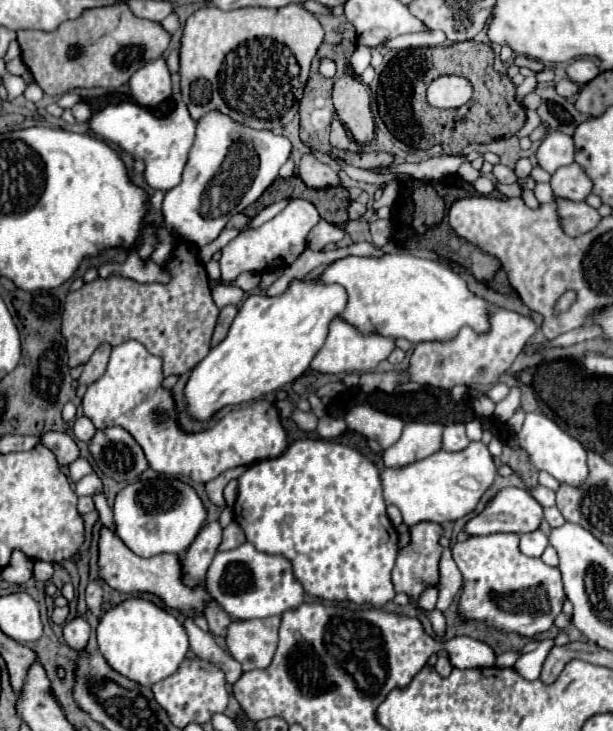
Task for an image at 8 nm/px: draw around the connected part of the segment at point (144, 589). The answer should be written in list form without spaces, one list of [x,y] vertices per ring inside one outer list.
[[[107,527],[101,529],[99,537],[99,577],[119,593],[151,593],[163,599],[163,603],[171,609],[181,611],[185,617],[199,617],[203,609],[213,601],[211,595],[203,589],[203,585],[189,587],[183,583],[181,557],[173,553],[163,553],[155,557],[137,557],[115,533]]]

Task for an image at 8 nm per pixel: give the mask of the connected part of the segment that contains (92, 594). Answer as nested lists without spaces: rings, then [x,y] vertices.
[[[95,579],[95,581],[91,581],[91,583],[87,585],[87,595],[85,595],[85,599],[87,599],[89,609],[91,609],[95,615],[101,615],[103,589],[101,589],[101,585],[99,585],[99,581],[97,581],[97,579]]]

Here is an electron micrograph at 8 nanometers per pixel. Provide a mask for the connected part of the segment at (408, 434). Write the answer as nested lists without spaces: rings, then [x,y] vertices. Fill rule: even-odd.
[[[405,423],[399,441],[383,453],[383,461],[385,465],[409,465],[411,461],[429,457],[441,449],[441,437],[443,425],[439,423]]]

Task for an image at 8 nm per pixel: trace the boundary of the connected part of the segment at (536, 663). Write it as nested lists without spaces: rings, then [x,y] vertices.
[[[543,639],[535,651],[523,655],[523,657],[515,663],[515,669],[517,669],[523,677],[527,677],[527,679],[539,679],[541,665],[543,665],[543,661],[547,659],[547,655],[549,655],[549,651],[553,649],[553,645],[555,645],[553,639]]]

